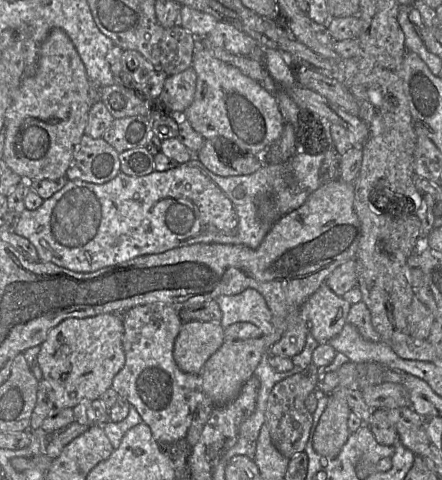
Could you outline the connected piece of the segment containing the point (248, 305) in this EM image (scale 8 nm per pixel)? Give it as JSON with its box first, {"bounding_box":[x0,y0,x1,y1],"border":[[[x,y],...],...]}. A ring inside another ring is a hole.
{"bounding_box":[217,288,273,335],"border":[[[254,288],[217,297],[222,318],[220,324],[223,328],[236,322],[250,322],[256,325],[263,335],[273,331],[273,315],[265,298]]]}

